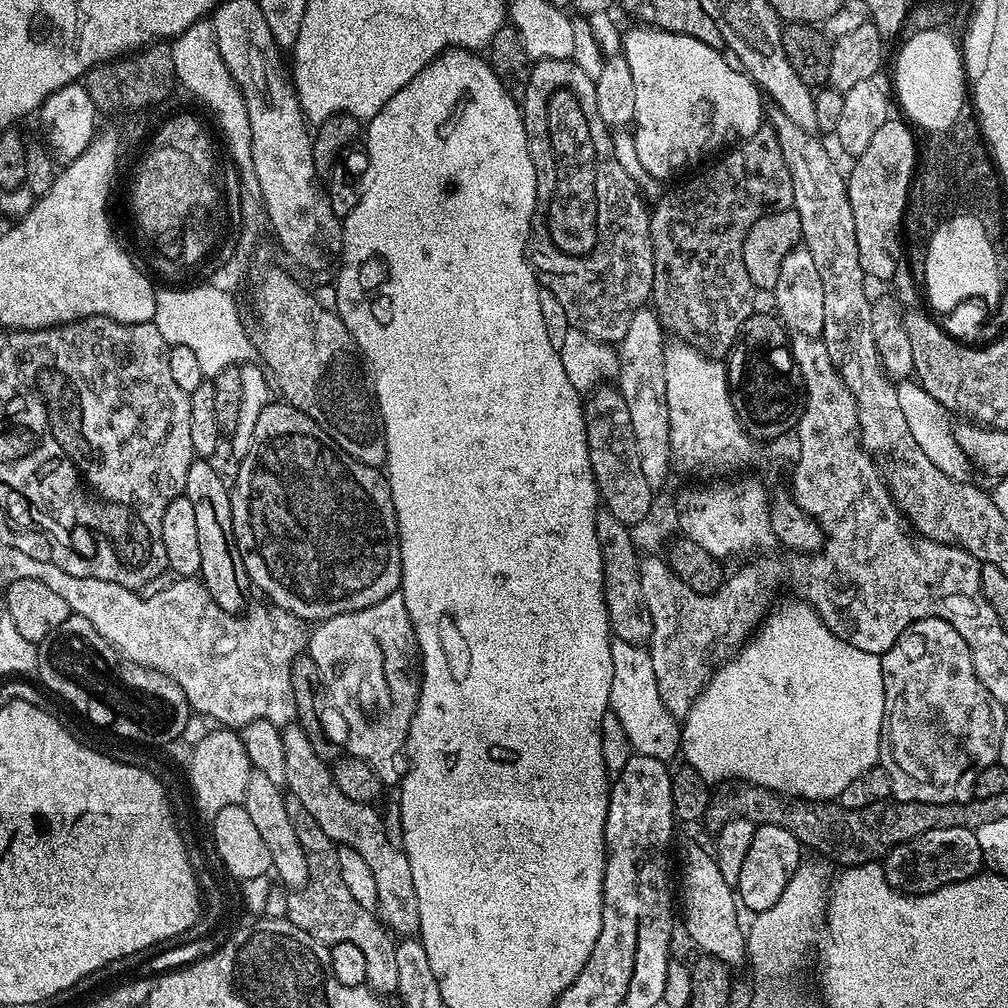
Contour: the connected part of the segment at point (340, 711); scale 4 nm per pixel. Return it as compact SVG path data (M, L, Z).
M393 594L382 598L374 606L366 606L357 612L338 614L329 620L319 621L311 629L306 640L306 652L317 664L320 676L327 688L327 699L332 700L338 715L348 727L348 748L351 755L358 757L374 770L381 785L399 785L402 779L401 759L408 743L410 722L416 713L420 697L420 649L416 643L416 632L412 629L410 614L406 610L403 595Z

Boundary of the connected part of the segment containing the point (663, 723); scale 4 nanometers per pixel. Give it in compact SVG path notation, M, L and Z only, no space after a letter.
M616 638L610 646L610 658L614 658L614 682L610 682L608 706L618 716L633 753L672 762L681 751L682 728L677 717L671 716L662 706L658 678L654 678L654 662L647 647Z

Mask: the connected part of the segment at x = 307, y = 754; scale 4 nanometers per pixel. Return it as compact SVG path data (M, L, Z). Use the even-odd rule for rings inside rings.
M293 722L287 725L281 731L281 740L285 754L287 791L296 796L298 802L302 802L302 806L306 806L306 810L310 810L310 818L314 818L314 822L318 822L318 826L322 826L322 830L326 830L329 838L336 841L337 845L345 844L358 850L358 854L362 854L362 859L370 865L370 870L374 874L374 883L378 885L379 919L384 924L385 922L388 923L389 930L397 932L397 937L415 937L420 931L420 919L418 918L418 893L414 891L414 874L410 874L410 862L404 849L395 848L390 842L390 838L386 838L381 813L375 812L377 809L371 804L353 802L350 798L346 798L346 794L342 794L342 790L338 790L332 777L331 767L314 752L299 723Z

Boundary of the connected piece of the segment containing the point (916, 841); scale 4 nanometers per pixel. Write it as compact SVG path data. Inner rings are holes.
M951 828L926 830L918 834L918 838L910 838L894 846L888 855L883 857L882 867L886 874L886 882L891 888L909 896L921 896L947 884L962 882L975 876L985 867L985 862L975 831L970 828Z

